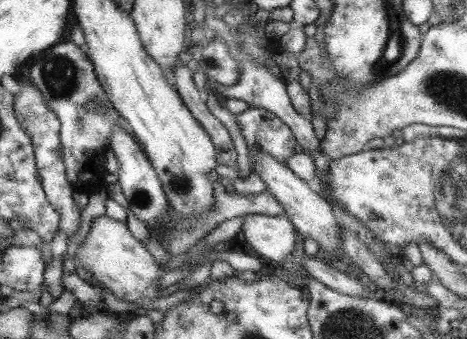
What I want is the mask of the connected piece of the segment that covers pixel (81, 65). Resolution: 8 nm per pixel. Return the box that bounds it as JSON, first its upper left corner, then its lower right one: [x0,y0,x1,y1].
[28,35,124,197]

